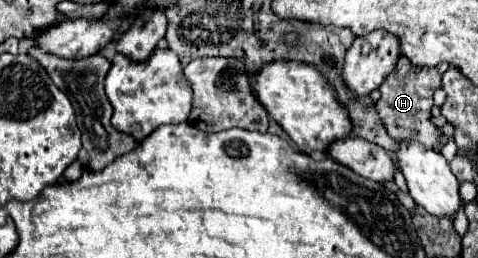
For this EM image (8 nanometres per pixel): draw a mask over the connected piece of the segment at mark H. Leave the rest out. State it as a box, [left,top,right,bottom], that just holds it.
[376,56,446,148]

